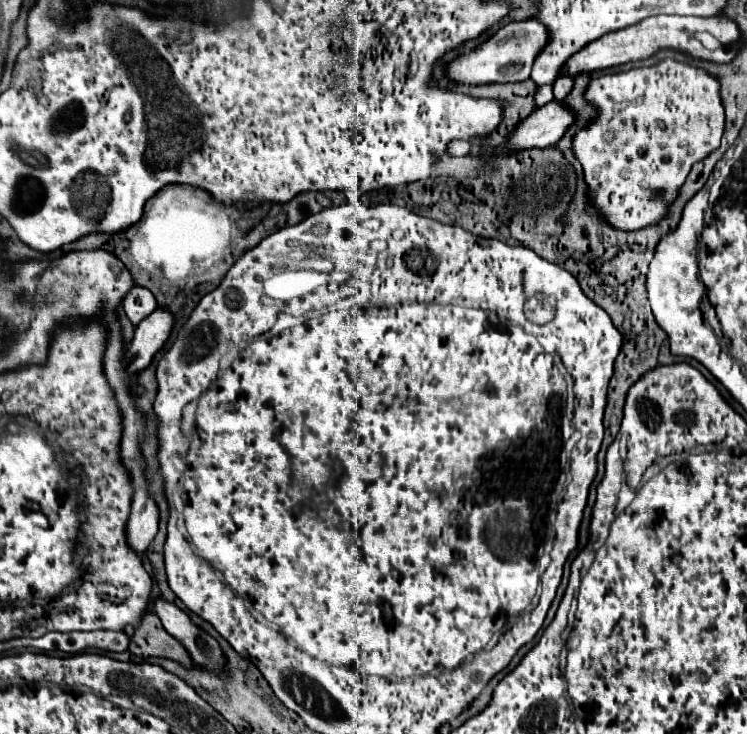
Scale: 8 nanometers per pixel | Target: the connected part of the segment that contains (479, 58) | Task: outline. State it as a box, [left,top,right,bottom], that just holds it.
[447,21,547,85]

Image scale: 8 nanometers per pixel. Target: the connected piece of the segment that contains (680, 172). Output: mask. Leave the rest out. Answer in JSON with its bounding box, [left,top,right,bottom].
[572,59,725,231]

